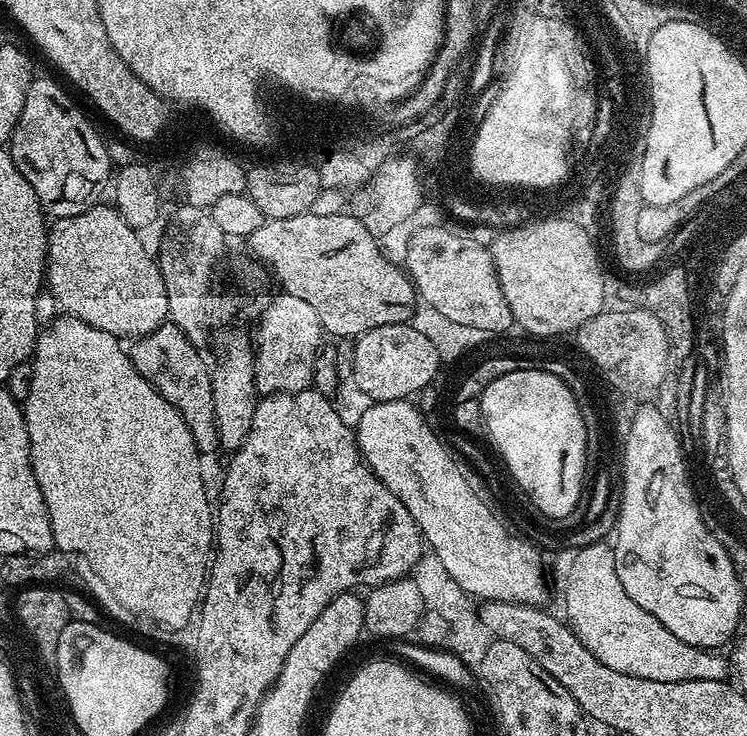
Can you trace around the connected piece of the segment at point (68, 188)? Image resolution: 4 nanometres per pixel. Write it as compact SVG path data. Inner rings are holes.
M33 79L30 90L26 90L26 106L22 106L22 118L10 141L10 151L14 166L30 182L40 207L49 217L59 218L82 214L82 210L101 203L104 187L109 187L113 175L112 160L108 157L108 148L96 128L84 117L84 112L52 80Z

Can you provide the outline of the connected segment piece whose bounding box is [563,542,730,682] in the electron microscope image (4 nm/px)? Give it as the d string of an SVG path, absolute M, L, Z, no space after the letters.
M601 542L599 544L591 544L585 548L579 549L575 553L576 556L572 560L572 565L568 568L568 577L564 580L564 612L567 623L570 625L572 633L579 638L582 646L586 646L590 650L590 654L594 654L594 658L598 658L598 662L602 662L606 666L610 666L610 670L618 670L618 674L630 674L634 678L650 678L654 682L682 682L683 680L728 680L730 676L730 660L727 655L719 656L721 653L716 650L706 648L695 648L686 642L682 642L678 638L674 638L674 634L670 634L670 630L666 630L666 626L662 626L662 622L658 622L658 618L654 618L654 614L646 614L646 610L642 610L642 606L638 606L638 602L634 602L634 598L630 598L630 594L626 594L622 582L618 578L618 570L614 566L614 550L611 543Z

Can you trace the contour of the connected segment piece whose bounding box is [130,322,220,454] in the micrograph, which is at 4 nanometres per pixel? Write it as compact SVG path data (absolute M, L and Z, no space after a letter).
M166 322L158 326L150 334L139 337L131 345L130 355L132 364L182 414L186 426L190 426L190 434L194 434L196 449L202 454L217 451L220 448L218 442L218 426L214 422L214 398L212 397L212 373L210 364L203 360L201 349L192 345L190 338L178 330L178 326L171 322Z

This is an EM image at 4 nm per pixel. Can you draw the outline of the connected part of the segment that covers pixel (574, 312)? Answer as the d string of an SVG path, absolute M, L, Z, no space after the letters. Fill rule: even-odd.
M552 221L521 224L509 227L507 231L495 238L490 244L490 251L515 325L534 336L560 338L575 333L587 319L593 317L602 300L602 280L586 234L572 224Z

